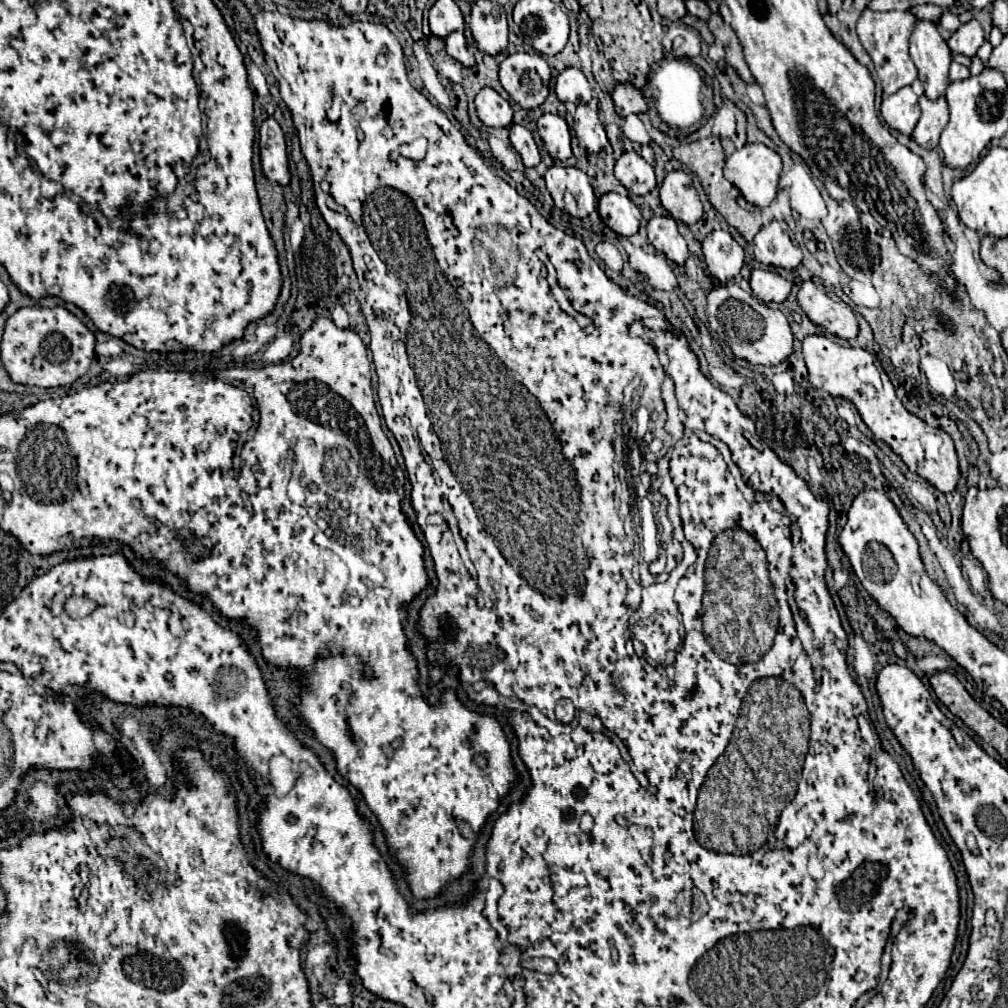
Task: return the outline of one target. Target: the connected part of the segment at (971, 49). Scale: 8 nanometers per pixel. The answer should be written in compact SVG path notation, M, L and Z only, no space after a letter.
M978 19L968 21L966 25L962 25L950 39L948 39L948 47L954 53L962 53L968 57L974 57L978 47L984 43L984 29L980 25Z

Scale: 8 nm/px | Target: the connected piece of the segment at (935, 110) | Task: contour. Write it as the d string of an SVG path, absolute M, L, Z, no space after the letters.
M922 93L920 109L922 109L922 117L912 133L912 139L926 149L934 149L938 145L944 125L948 123L948 103L944 97L932 101Z

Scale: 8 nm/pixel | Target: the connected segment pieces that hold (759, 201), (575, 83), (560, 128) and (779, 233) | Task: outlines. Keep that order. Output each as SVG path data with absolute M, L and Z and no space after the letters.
M746 143L742 149L736 149L724 165L724 177L738 187L738 191L742 193L742 197L756 205L756 207L766 207L774 201L776 191L778 191L778 179L780 179L780 171L782 171L782 159L780 155L766 147L764 143Z
M566 67L556 77L556 95L562 103L588 103L592 99L592 89L584 73L576 67Z
M544 113L538 119L538 133L544 141L544 147L552 155L552 159L562 161L572 155L570 149L570 127L566 119L556 113Z
M770 221L754 237L756 261L772 267L796 269L802 263L802 251L796 247L780 221Z

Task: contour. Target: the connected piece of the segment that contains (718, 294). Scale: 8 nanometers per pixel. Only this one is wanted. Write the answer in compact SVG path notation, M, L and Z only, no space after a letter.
M736 283L716 287L708 293L706 317L712 331L724 339L730 345L732 353L740 359L768 367L784 361L792 353L792 329L786 315L780 309L772 309L766 303L758 301L754 295L748 295Z

